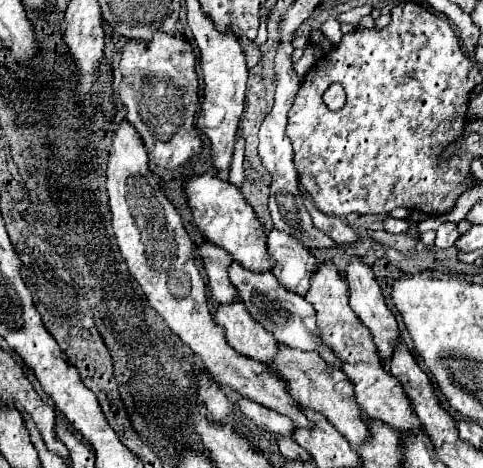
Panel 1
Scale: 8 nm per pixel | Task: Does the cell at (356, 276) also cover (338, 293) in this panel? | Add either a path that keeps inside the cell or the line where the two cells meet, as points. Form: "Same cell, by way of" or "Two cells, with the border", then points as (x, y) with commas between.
Two cells, with the border (344, 275), (350, 293), (349, 305), (357, 314), (357, 317), (364, 323), (364, 326), (369, 328), (373, 336)

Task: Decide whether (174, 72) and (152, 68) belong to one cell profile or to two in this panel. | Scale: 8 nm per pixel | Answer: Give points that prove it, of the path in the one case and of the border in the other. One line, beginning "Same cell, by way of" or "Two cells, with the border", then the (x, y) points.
Same cell, by way of (163, 67)

